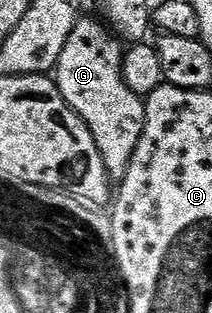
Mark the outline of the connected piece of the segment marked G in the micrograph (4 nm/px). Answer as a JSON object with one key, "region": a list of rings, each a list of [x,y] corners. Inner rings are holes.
{"region":[[[78,18],[63,53],[55,68],[55,82],[59,93],[67,101],[69,108],[91,129],[95,145],[103,157],[103,165],[109,171],[110,180],[120,181],[131,165],[135,145],[143,133],[145,101],[142,96],[131,93],[121,76],[122,40],[109,29],[100,18]]]}

